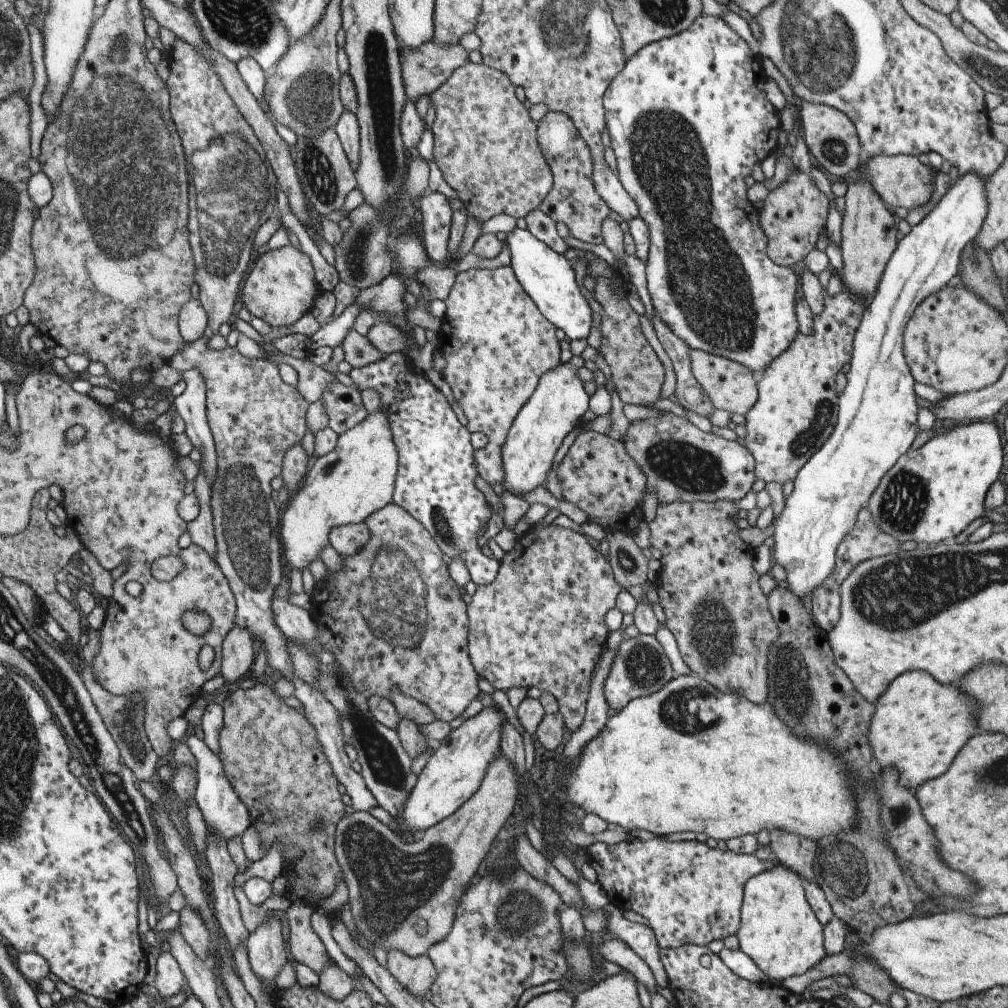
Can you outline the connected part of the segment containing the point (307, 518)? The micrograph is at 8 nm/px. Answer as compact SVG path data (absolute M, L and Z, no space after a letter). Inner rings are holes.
M381 408L368 414L360 424L339 435L336 448L326 456L317 458L309 469L302 484L281 509L280 518L280 536L284 544L284 554L290 568L301 571L319 558L326 546L330 546L328 532L334 526L364 523L370 514L393 502L396 474L398 474L398 452L388 416Z

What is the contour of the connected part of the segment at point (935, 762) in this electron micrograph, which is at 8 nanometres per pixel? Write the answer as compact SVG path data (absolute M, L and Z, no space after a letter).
M914 670L900 674L888 690L873 704L874 716L868 732L868 742L872 746L875 768L896 768L900 772L900 784L914 790L926 781L944 774L956 755L974 736L980 733L976 724L976 706L959 685L940 684L928 672Z

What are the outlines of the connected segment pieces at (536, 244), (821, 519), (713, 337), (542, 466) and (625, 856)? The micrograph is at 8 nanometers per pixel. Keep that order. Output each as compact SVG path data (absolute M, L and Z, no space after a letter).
M514 228L507 233L506 243L510 250L510 265L522 290L534 300L542 316L556 328L564 330L570 340L584 340L591 334L592 311L596 308L586 301L576 284L571 262L563 254L538 240L528 229Z
M976 172L958 176L955 184L952 184L930 213L897 242L876 292L868 301L866 314L854 335L850 371L846 374L844 392L839 397L834 430L822 448L800 469L793 480L794 487L790 496L785 498L784 510L774 518L772 561L784 567L787 574L784 583L794 596L798 596L800 602L806 596L811 597L812 592L832 574L836 564L836 550L844 536L854 530L858 510L867 506L882 477L898 462L898 458L909 451L916 438L917 412L920 408L914 392L915 380L902 352L904 330L917 306L927 296L942 290L956 276L962 252L980 232L987 210L986 182Z
M700 15L688 30L680 34L651 42L643 46L634 56L626 59L624 68L614 80L610 82L604 93L603 105L608 134L611 138L611 148L616 156L617 175L639 208L639 216L648 224L650 246L646 265L646 280L648 292L652 299L654 310L662 318L662 322L674 332L680 340L684 340L689 348L704 350L716 356L724 356L738 364L744 364L759 377L763 371L776 360L782 352L790 348L796 334L799 332L798 318L796 318L796 292L798 292L798 276L792 267L782 266L770 260L767 255L768 238L760 228L759 209L749 200L748 188L744 178L750 176L752 168L760 164L768 154L779 151L778 134L781 121L778 110L768 100L765 91L767 74L760 56L750 50L746 40L738 36L722 17Z
M573 355L570 361L560 362L556 368L542 374L534 394L514 419L506 442L500 449L500 459L504 462L504 480L501 483L508 492L521 497L544 485L554 455L564 438L573 428L581 425L580 419L589 409L589 396L578 374L582 366L584 358Z
M658 837L647 841L634 838L613 847L614 850L610 850L608 844L596 842L584 848L587 862L594 868L597 882L604 888L610 903L622 911L634 910L648 920L660 949L680 948L685 944L706 947L712 940L736 935L741 921L744 885L753 876L772 870L775 864L772 860L759 860L755 854L710 848L700 840L666 842Z

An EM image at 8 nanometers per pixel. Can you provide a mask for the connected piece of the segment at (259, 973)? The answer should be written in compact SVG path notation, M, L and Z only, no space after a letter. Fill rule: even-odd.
M274 914L268 915L268 920L250 933L246 944L252 971L260 984L275 984L275 977L289 963L282 920Z

